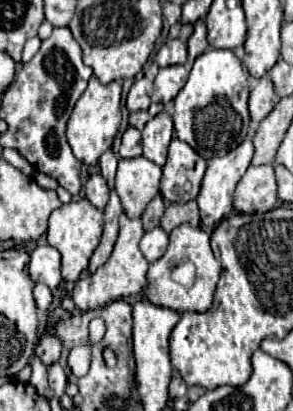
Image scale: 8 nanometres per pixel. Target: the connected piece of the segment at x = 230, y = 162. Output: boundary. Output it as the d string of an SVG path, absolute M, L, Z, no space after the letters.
M248 138L248 140L244 140L244 144L238 144L226 156L218 156L218 158L212 158L208 162L208 168L206 168L202 186L200 186L200 194L196 196L196 202L198 202L198 208L200 208L200 222L202 222L202 226L212 228L212 226L222 222L232 212L234 188L236 188L238 180L244 176L246 168L250 166L252 156L254 156L254 146L252 146L252 140Z

